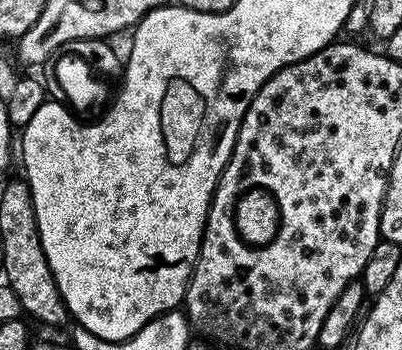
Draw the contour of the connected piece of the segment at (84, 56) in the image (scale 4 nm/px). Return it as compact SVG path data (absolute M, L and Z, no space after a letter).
M84 38L77 42L70 42L67 46L63 46L57 54L51 57L48 65L45 67L46 76L44 75L45 88L49 97L53 101L62 103L63 106L69 108L78 116L98 116L109 107L114 101L122 84L124 77L124 58L118 55L116 51L110 47L111 43L105 38Z

